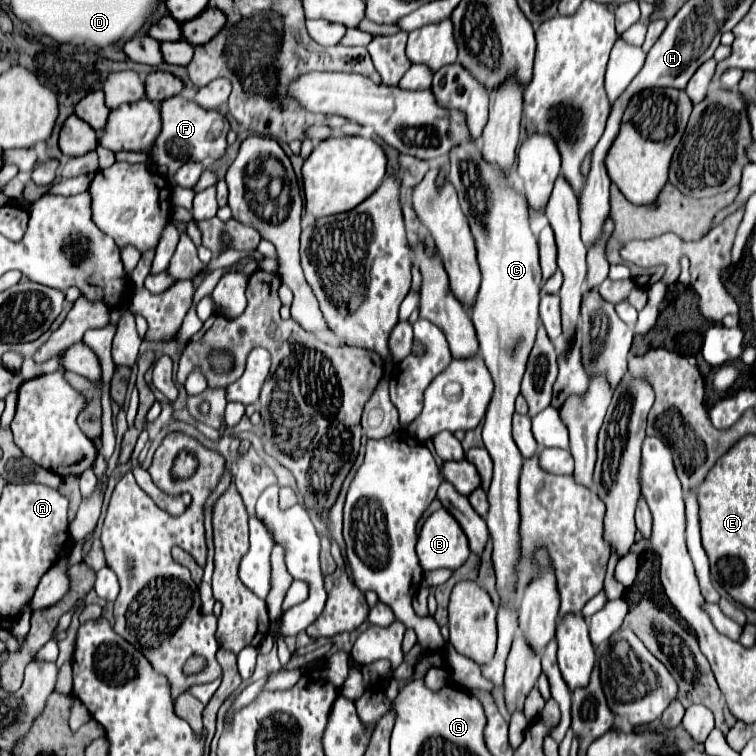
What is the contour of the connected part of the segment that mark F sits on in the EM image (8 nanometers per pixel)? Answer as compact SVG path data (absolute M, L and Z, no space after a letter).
M177 95L161 101L161 131L157 135L155 147L151 147L147 153L145 151L119 151L115 157L117 161L127 161L127 163L149 163L153 159L155 165L167 165L169 175L177 171L187 161L203 161L203 159L219 159L223 157L227 149L227 133L229 133L229 121L213 109L203 109L201 105Z

